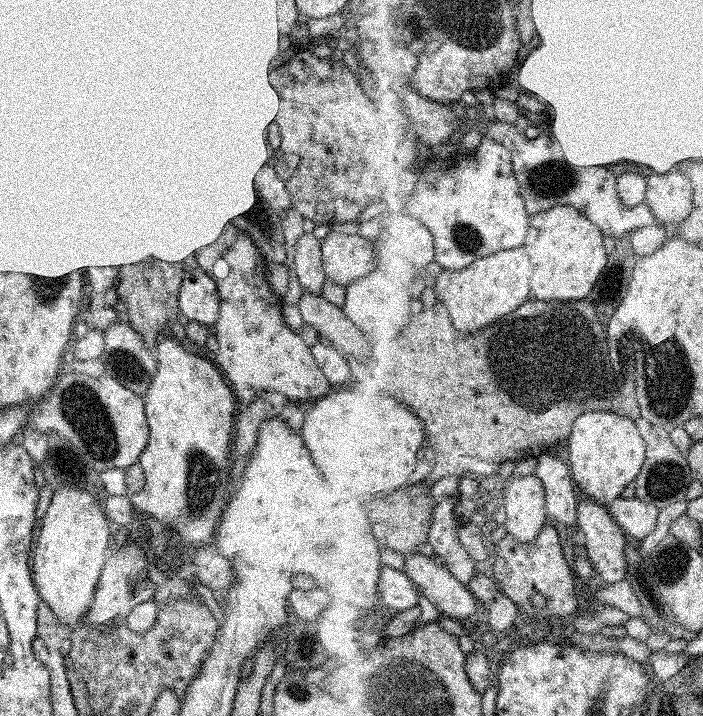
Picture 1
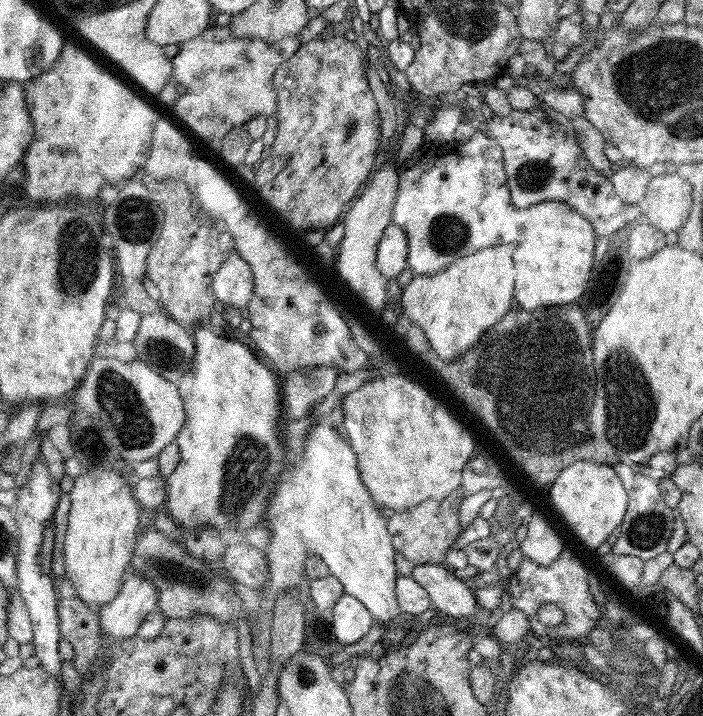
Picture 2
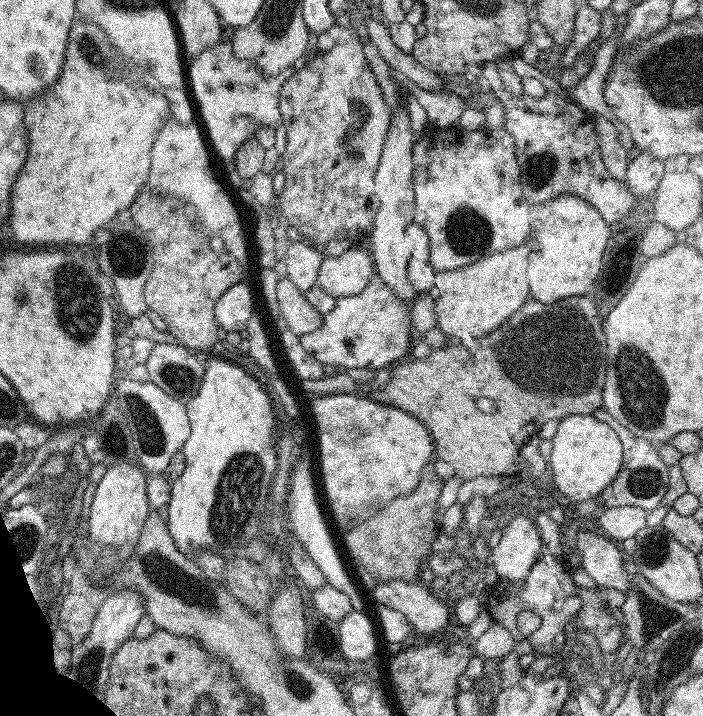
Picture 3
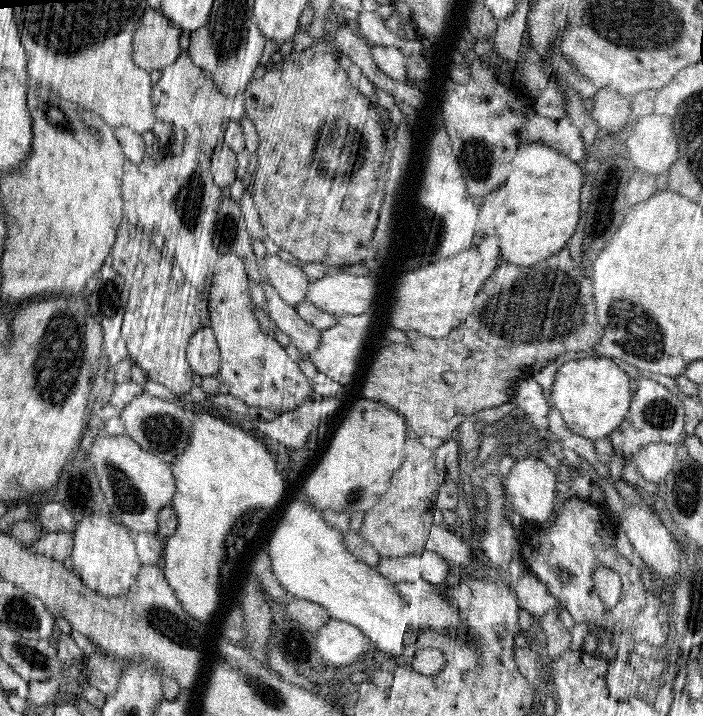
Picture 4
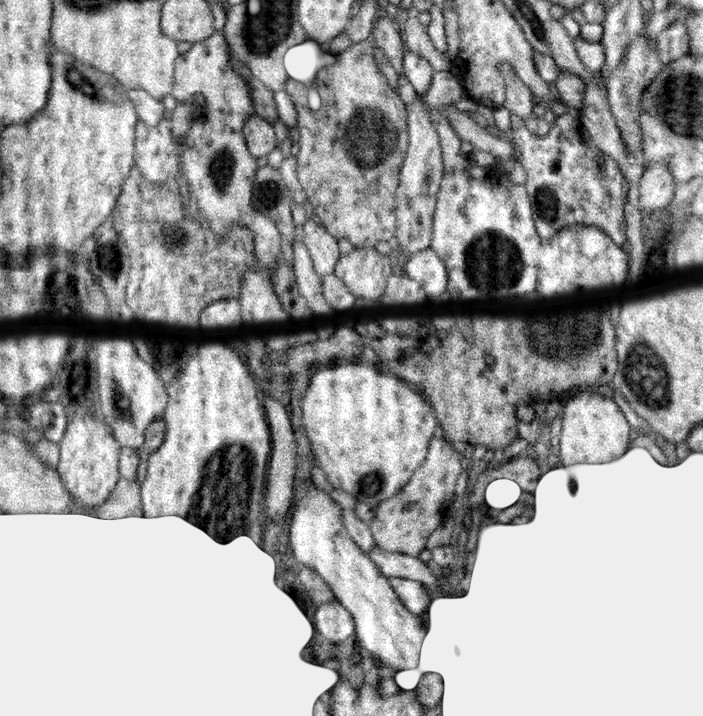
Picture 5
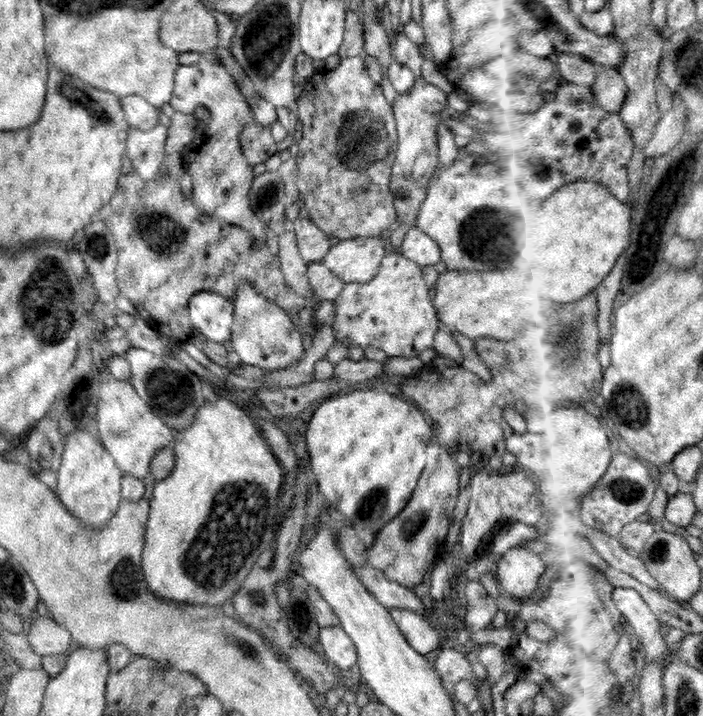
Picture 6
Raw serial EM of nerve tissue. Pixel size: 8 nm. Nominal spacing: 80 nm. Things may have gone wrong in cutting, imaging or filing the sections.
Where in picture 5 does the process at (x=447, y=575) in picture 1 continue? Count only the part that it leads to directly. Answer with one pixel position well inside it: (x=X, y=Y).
(x=394, y=565)

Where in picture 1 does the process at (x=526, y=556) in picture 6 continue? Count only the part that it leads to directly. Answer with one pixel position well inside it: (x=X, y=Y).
(x=524, y=497)

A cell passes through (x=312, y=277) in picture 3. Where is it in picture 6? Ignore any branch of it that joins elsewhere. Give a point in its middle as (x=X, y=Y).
(x=313, y=245)

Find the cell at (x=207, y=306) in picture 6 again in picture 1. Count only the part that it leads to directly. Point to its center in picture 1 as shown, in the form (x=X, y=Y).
(x=199, y=301)

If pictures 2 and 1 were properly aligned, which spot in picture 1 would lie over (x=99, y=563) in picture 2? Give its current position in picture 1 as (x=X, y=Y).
(x=73, y=567)

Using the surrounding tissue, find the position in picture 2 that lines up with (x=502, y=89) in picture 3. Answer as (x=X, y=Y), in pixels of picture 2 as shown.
(x=492, y=106)

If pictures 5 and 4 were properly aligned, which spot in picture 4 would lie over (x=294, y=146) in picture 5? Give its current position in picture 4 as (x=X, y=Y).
(x=256, y=170)

